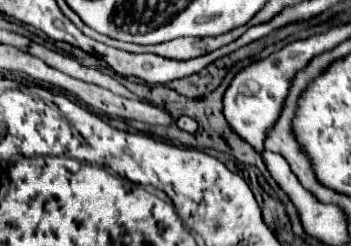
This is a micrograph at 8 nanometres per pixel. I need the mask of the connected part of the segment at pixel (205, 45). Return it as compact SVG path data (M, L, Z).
M208 36L208 38L176 38L170 42L162 44L152 44L152 46L140 46L140 44L130 44L130 42L120 42L116 48L128 50L128 52L154 52L162 54L166 58L194 58L202 56L206 52L212 52L216 48L224 46L222 36Z

